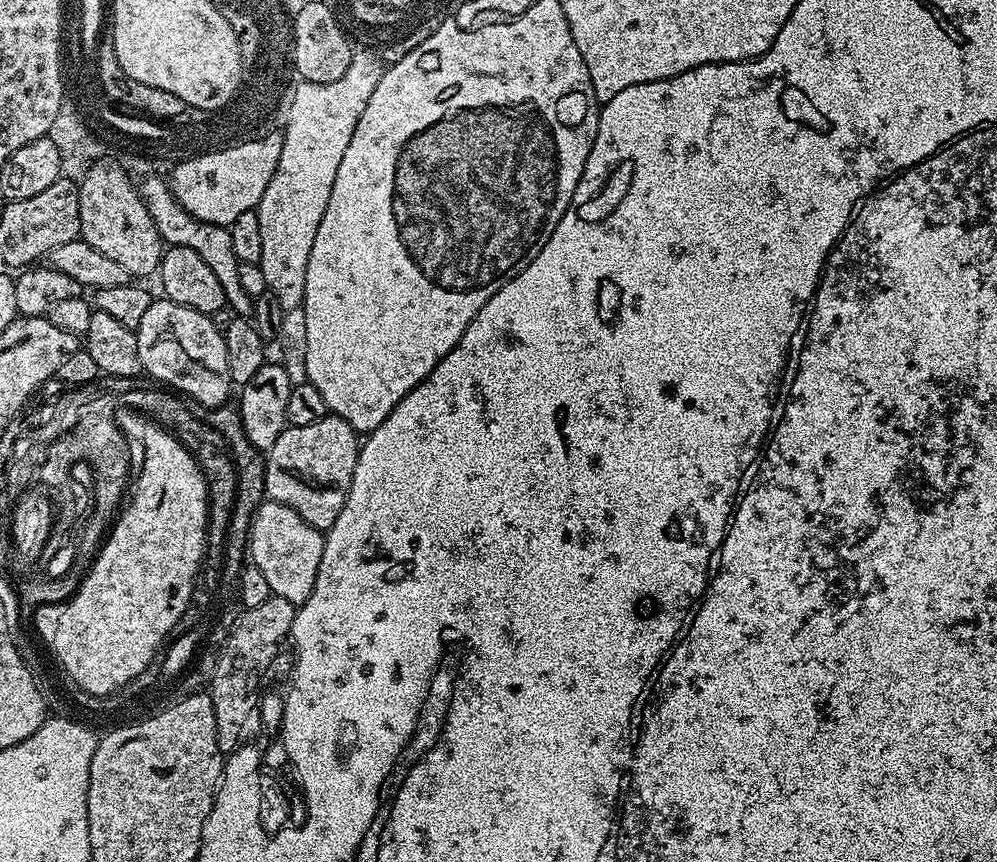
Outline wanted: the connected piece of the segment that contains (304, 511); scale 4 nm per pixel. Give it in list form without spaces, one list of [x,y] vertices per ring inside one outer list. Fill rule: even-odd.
[[[326,415],[318,422],[312,423],[310,426],[288,426],[285,427],[282,434],[278,434],[278,442],[274,442],[272,448],[267,449],[264,465],[266,466],[266,496],[269,500],[277,500],[282,506],[290,506],[290,510],[294,510],[306,522],[310,522],[310,526],[327,530],[334,526],[334,522],[338,518],[338,514],[342,514],[342,506],[346,506],[346,498],[350,494],[350,482],[354,482],[354,466],[358,462],[358,454],[360,453],[361,441],[358,439],[356,431],[349,426],[342,418],[334,415]]]

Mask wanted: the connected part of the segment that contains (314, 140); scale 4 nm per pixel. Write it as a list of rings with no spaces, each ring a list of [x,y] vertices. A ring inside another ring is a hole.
[[[353,60],[350,70],[346,70],[346,74],[334,82],[300,82],[297,85],[292,106],[286,110],[286,123],[282,128],[282,158],[278,160],[278,170],[274,170],[274,178],[270,178],[270,186],[266,186],[266,194],[262,194],[260,206],[255,209],[258,226],[262,226],[262,258],[259,262],[262,278],[266,278],[267,291],[278,298],[278,306],[282,306],[285,312],[299,308],[304,303],[306,266],[310,262],[310,250],[314,247],[314,234],[318,234],[322,214],[326,214],[326,202],[330,202],[330,190],[334,190],[334,174],[338,174],[342,154],[346,154],[346,146],[350,146],[350,138],[354,138],[354,126],[358,126],[358,118],[362,118],[366,102],[370,102],[370,94],[364,92],[366,88],[356,88],[356,63]]]

